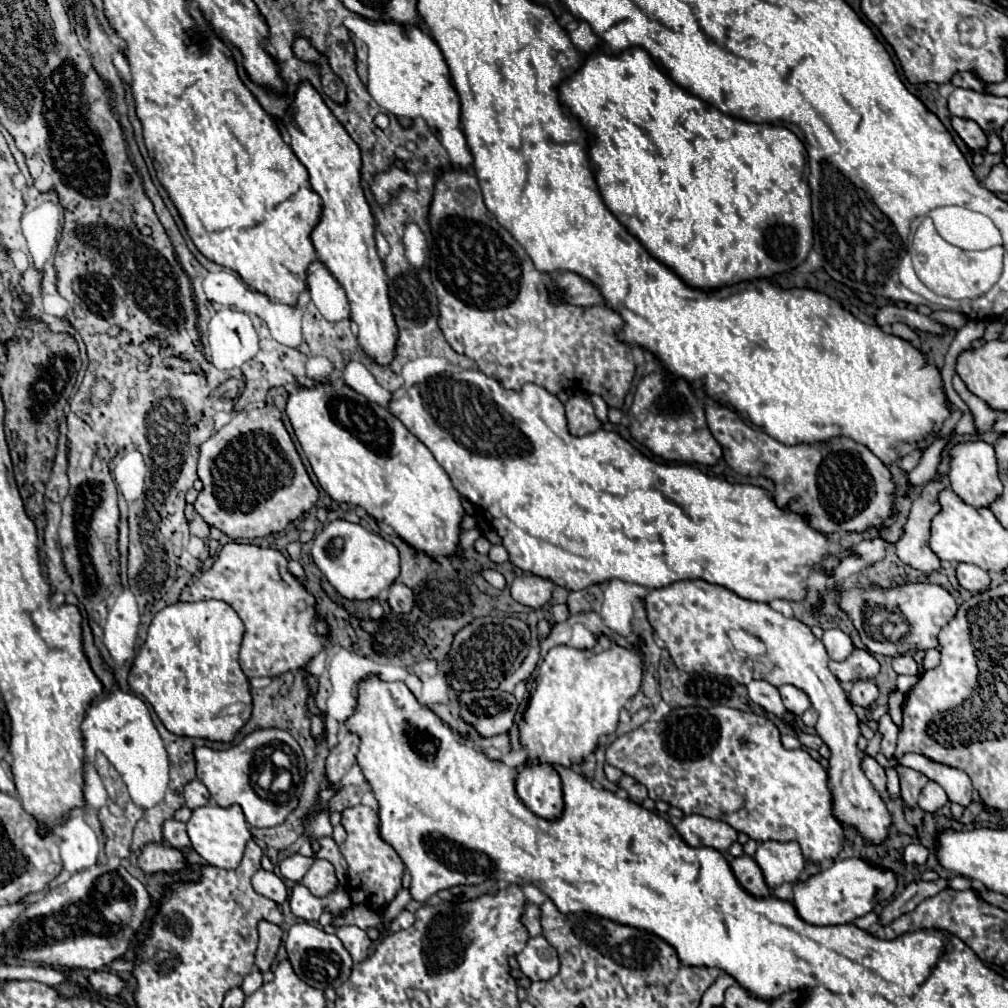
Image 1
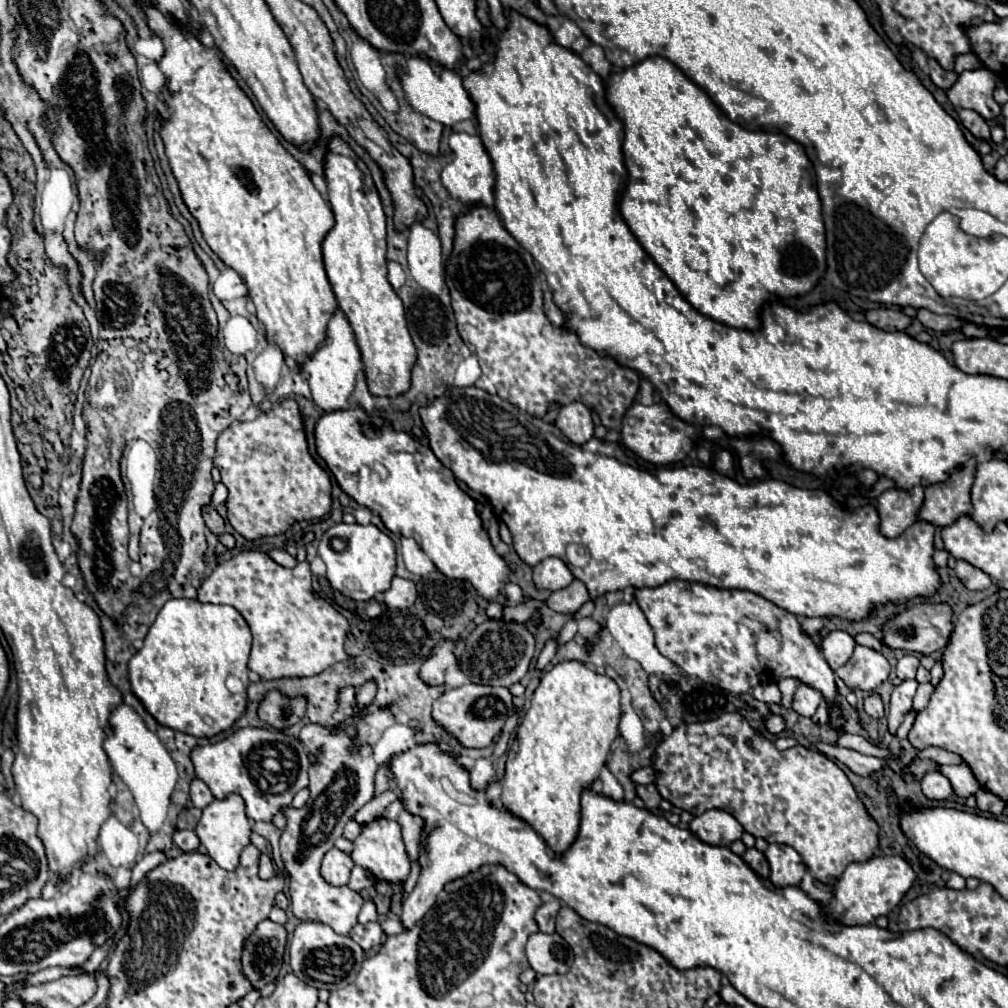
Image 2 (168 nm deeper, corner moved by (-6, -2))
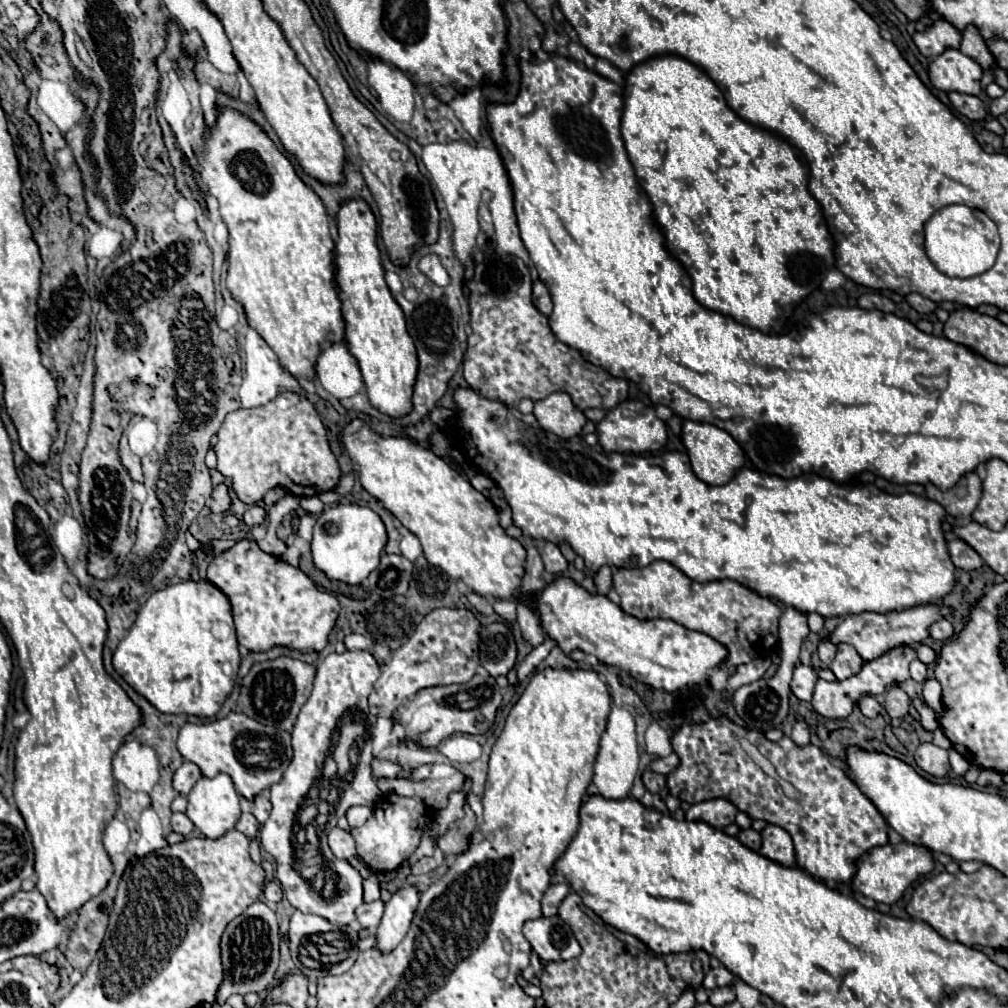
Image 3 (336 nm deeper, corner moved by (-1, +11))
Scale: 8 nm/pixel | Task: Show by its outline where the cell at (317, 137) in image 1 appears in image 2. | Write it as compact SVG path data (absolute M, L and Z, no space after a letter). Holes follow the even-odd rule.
M340 138L330 140L324 178L336 218L334 228L322 244L326 274L338 300L338 308L354 330L370 394L394 398L410 388L416 348L406 326L402 300L386 280L386 216L380 196L366 164Z

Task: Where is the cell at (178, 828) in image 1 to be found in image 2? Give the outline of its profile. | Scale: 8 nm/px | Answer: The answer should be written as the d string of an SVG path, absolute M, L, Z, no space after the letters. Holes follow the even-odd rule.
M176 830L174 832L174 844L184 852L194 852L200 846L200 840L194 830Z

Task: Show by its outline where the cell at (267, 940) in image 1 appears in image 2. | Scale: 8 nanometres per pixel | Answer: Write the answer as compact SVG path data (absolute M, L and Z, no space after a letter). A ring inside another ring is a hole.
M262 920L256 930L244 940L242 974L254 990L262 990L280 974L282 956L286 950L286 928L272 920Z

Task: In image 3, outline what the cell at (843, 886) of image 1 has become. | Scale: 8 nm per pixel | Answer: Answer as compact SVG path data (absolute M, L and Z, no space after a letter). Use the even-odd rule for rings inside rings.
M899 843L899 845L881 845L865 855L861 855L857 861L857 873L853 877L853 889L863 893L865 897L877 901L877 903L895 903L903 891L919 877L929 871L933 871L933 857L927 849L919 845L909 845L909 843Z

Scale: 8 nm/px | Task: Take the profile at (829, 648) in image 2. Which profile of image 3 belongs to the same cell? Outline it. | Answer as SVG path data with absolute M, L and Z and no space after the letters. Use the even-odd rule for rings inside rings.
M821 637L817 653L825 665L831 665L831 661L835 659L835 653L837 653L837 645L833 645L833 641L829 641L829 637Z

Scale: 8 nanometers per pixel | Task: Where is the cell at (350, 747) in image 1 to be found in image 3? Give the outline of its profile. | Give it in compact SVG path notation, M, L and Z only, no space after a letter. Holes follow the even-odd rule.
M435 609L429 615L425 615L425 619L415 629L411 639L405 645L401 645L395 651L391 663L385 665L381 677L377 679L369 695L369 709L377 716L377 723L373 729L375 753L383 751L393 741L405 737L405 729L401 729L401 725L393 725L392 719L401 703L409 701L409 697L415 697L417 691L425 687L465 683L475 675L475 669L479 665L477 649L479 649L479 621L471 611Z

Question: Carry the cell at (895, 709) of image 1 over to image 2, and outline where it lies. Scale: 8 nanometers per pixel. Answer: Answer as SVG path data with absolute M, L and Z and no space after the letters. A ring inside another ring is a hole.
M966 764L960 766L940 766L942 774L946 774L946 778L950 780L954 792L962 798L968 798L970 794L976 794L980 790L978 780L974 778L972 770Z

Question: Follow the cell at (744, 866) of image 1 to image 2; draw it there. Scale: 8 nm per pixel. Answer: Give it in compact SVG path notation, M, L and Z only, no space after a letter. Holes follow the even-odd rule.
M748 848L746 852L744 852L744 862L760 876L760 878L768 878L770 876L770 868L768 868L768 860L766 860L766 856L760 852L760 850L756 850L756 848Z

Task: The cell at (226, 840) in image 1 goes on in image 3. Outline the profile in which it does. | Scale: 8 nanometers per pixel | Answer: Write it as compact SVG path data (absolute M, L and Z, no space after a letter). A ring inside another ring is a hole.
M219 773L213 779L201 777L197 781L197 785L191 789L191 793L187 795L189 805L187 805L187 817L193 821L193 825L209 839L217 839L223 837L227 831L235 829L239 815L241 815L241 807L239 807L239 795L235 791L235 785L231 781L229 775Z

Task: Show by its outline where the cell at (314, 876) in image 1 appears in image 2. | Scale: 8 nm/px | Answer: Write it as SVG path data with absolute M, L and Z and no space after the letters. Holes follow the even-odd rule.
M332 848L330 852L326 852L326 856L322 860L322 876L326 878L326 882L330 882L334 886L348 884L352 868L354 868L352 858L348 854L340 852L338 848Z

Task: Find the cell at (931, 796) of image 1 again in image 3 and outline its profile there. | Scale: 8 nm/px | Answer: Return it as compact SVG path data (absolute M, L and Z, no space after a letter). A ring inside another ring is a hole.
M921 743L915 751L915 761L917 765L929 773L931 777L945 777L949 773L949 759L947 759L947 751L933 745L933 743Z

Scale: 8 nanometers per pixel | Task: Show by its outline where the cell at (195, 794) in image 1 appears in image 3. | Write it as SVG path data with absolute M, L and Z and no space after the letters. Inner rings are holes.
M185 761L185 763L175 771L175 775L173 775L173 787L175 787L179 793L187 795L201 777L203 777L203 775L201 775L199 767L197 767L195 763L191 763L191 761Z

